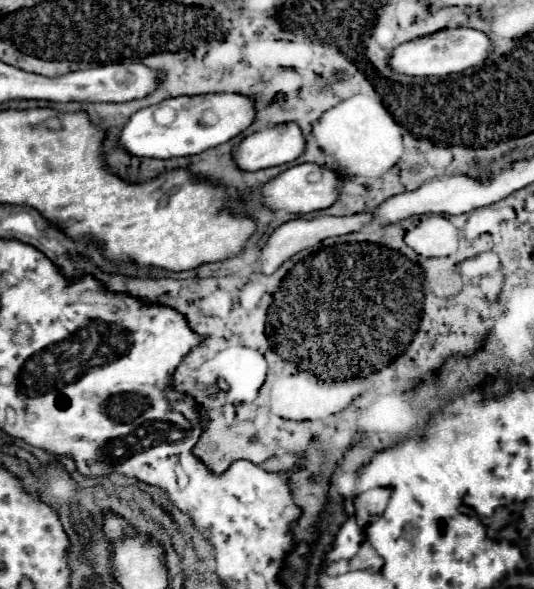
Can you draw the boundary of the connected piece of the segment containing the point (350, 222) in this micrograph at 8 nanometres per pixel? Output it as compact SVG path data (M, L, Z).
M366 211L364 213L356 213L356 215L348 215L348 217L316 217L316 219L298 217L298 219L292 219L292 221L284 223L284 225L280 225L278 229L274 229L272 235L268 237L268 241L264 243L264 247L260 251L260 267L258 267L258 271L264 273L264 275L272 275L294 253L300 253L302 249L308 249L308 247L312 247L312 245L328 239L328 237L336 237L336 235L346 235L346 233L358 231L358 229L362 229L368 223L370 223L370 217L366 217Z

